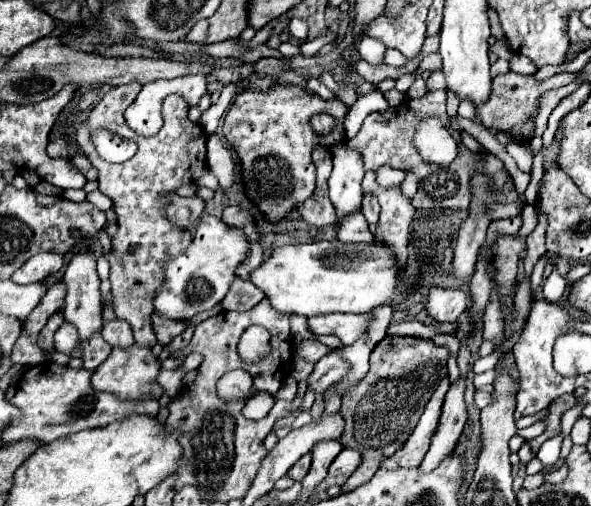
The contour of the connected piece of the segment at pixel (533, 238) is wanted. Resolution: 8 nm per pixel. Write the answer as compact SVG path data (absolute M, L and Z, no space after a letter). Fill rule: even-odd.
M543 180L539 182L539 190L537 190L537 200L535 200L535 212L539 216L539 224L537 228L527 236L527 254L525 254L525 260L523 260L523 266L525 266L525 274L529 276L535 262L539 260L539 256L543 256L547 252L545 248L545 230L547 230L547 214L541 210L541 194L543 194Z

